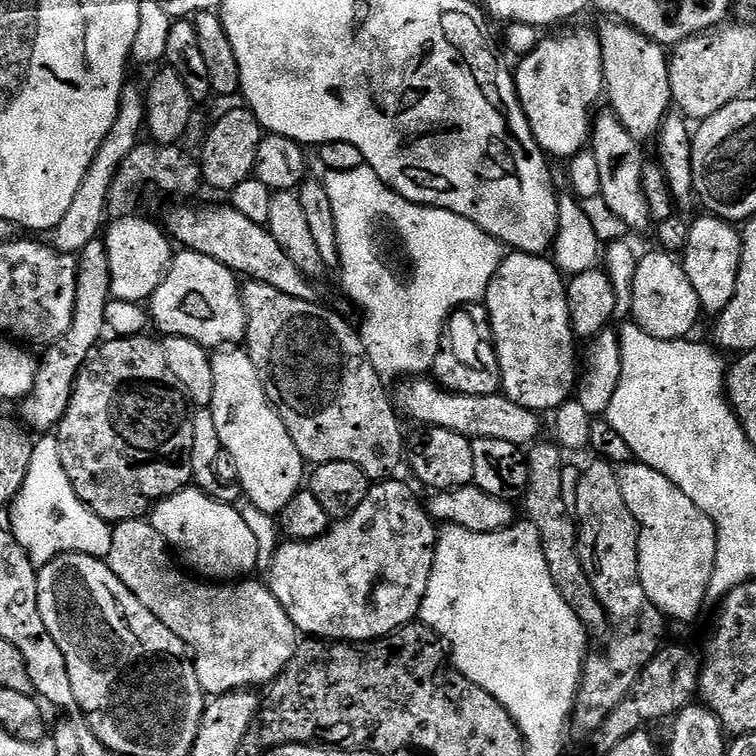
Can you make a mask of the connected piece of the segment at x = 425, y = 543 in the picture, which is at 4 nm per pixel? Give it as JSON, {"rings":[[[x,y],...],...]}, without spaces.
{"rings":[[[389,478],[373,483],[366,494],[366,502],[354,510],[345,520],[335,521],[329,527],[327,534],[319,536],[313,540],[288,540],[272,556],[272,569],[268,572],[266,583],[269,590],[278,598],[282,610],[294,622],[297,633],[303,634],[308,638],[319,638],[322,640],[334,640],[337,642],[363,642],[366,640],[377,640],[379,636],[389,636],[391,632],[396,632],[406,624],[411,624],[419,617],[422,598],[429,595],[430,585],[433,583],[430,578],[430,570],[434,566],[434,554],[436,553],[436,542],[438,539],[438,524],[428,514],[425,501],[419,500],[412,493],[412,488],[400,478]]]}

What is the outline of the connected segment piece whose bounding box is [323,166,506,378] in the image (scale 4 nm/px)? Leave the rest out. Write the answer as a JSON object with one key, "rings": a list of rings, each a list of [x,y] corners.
{"rings":[[[365,166],[363,168],[355,168],[354,170],[346,170],[345,172],[328,172],[327,175],[323,177],[323,182],[326,186],[326,194],[330,194],[330,202],[332,205],[334,205],[334,222],[338,222],[338,238],[342,241],[342,269],[344,268],[344,288],[346,291],[348,291],[349,298],[352,299],[353,302],[356,303],[357,306],[365,312],[364,325],[359,325],[358,331],[360,337],[362,338],[362,342],[366,346],[366,354],[370,358],[370,362],[374,367],[376,367],[376,371],[380,373],[381,377],[384,378],[389,378],[388,376],[404,376],[403,378],[416,378],[421,374],[431,373],[432,363],[434,363],[436,360],[436,355],[440,349],[440,339],[444,333],[444,325],[448,317],[451,316],[452,313],[455,312],[461,304],[475,304],[477,302],[483,301],[485,297],[487,297],[490,282],[498,270],[500,261],[503,260],[506,255],[505,249],[502,247],[500,241],[496,240],[495,237],[488,234],[486,230],[482,230],[474,222],[470,222],[466,218],[462,218],[450,210],[446,210],[445,208],[431,208],[429,204],[415,204],[406,198],[402,198],[398,193],[395,192],[393,188],[386,186],[382,182],[382,178],[378,178],[378,174],[374,174],[374,170],[370,167]]]}

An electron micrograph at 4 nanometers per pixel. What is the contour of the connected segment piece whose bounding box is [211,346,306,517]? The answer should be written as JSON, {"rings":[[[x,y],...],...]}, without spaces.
{"rings":[[[240,346],[217,351],[212,356],[212,365],[214,366],[214,398],[211,410],[214,414],[214,426],[218,430],[218,438],[222,442],[227,459],[232,459],[232,464],[236,467],[234,476],[240,481],[240,491],[246,500],[248,496],[249,502],[258,511],[275,517],[284,509],[286,502],[290,502],[290,498],[294,498],[294,494],[301,491],[306,480],[306,462],[298,446],[294,446],[294,438],[290,438],[290,430],[286,430],[286,422],[282,422],[282,418],[276,413],[276,406],[264,389],[264,380],[258,374],[252,359],[248,357],[247,351]]]}

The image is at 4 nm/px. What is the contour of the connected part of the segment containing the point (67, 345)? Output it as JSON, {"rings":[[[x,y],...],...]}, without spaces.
{"rings":[[[103,239],[90,242],[76,256],[76,297],[74,298],[74,318],[70,330],[62,334],[53,344],[43,349],[44,357],[39,357],[36,366],[36,381],[32,393],[19,401],[19,419],[29,429],[44,434],[55,429],[70,406],[72,391],[78,374],[88,363],[88,357],[96,351],[106,332],[106,306],[112,300],[112,253]]]}

